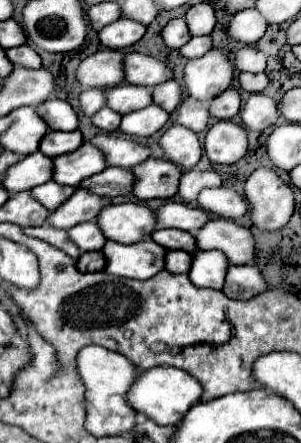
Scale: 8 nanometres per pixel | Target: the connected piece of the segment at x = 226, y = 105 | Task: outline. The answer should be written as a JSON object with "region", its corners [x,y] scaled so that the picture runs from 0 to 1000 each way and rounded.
{"region":[[[761,199],[761,203],[748,203],[741,212],[728,212],[721,221],[701,226],[694,253],[701,253],[701,262],[721,266],[721,271],[767,271],[767,266],[794,253],[794,239],[801,239],[794,208]]]}

